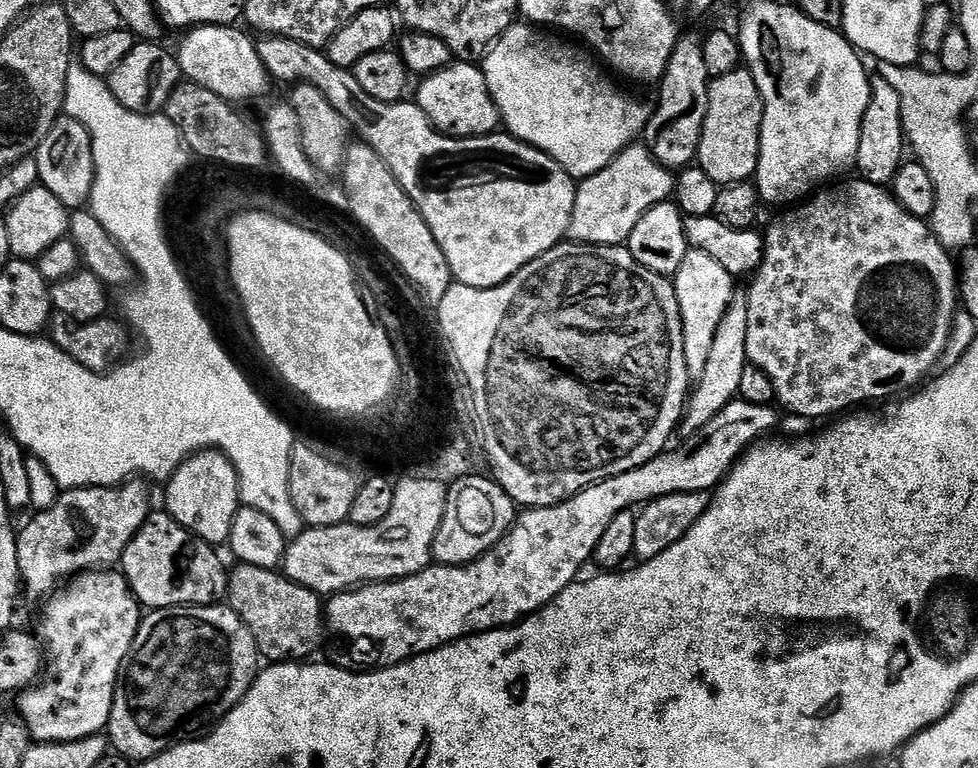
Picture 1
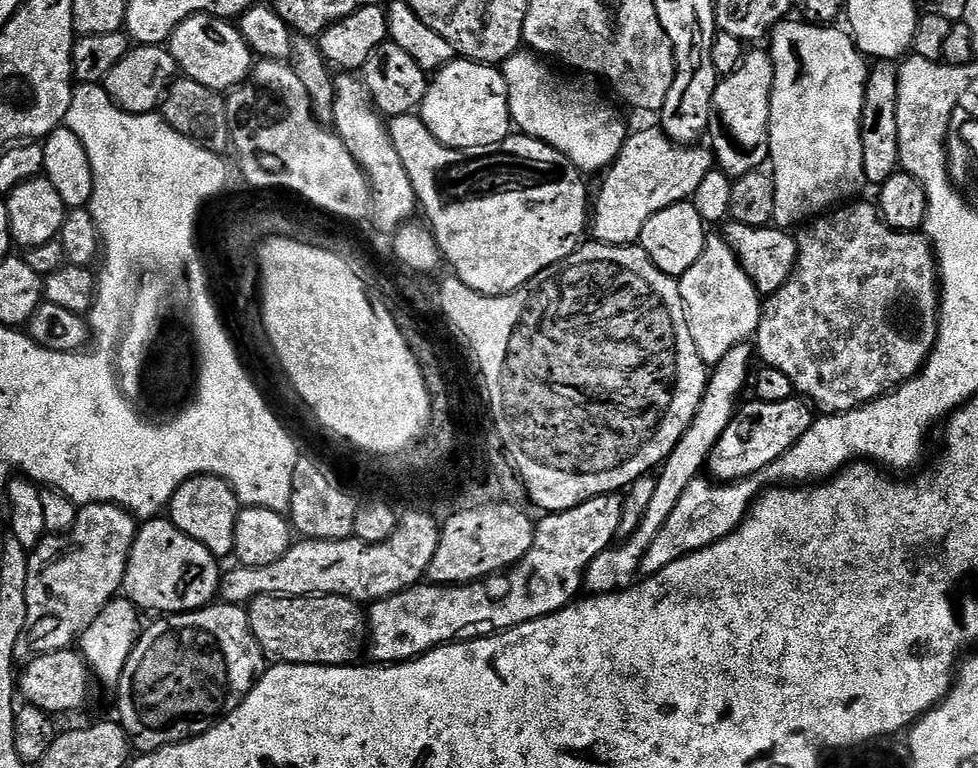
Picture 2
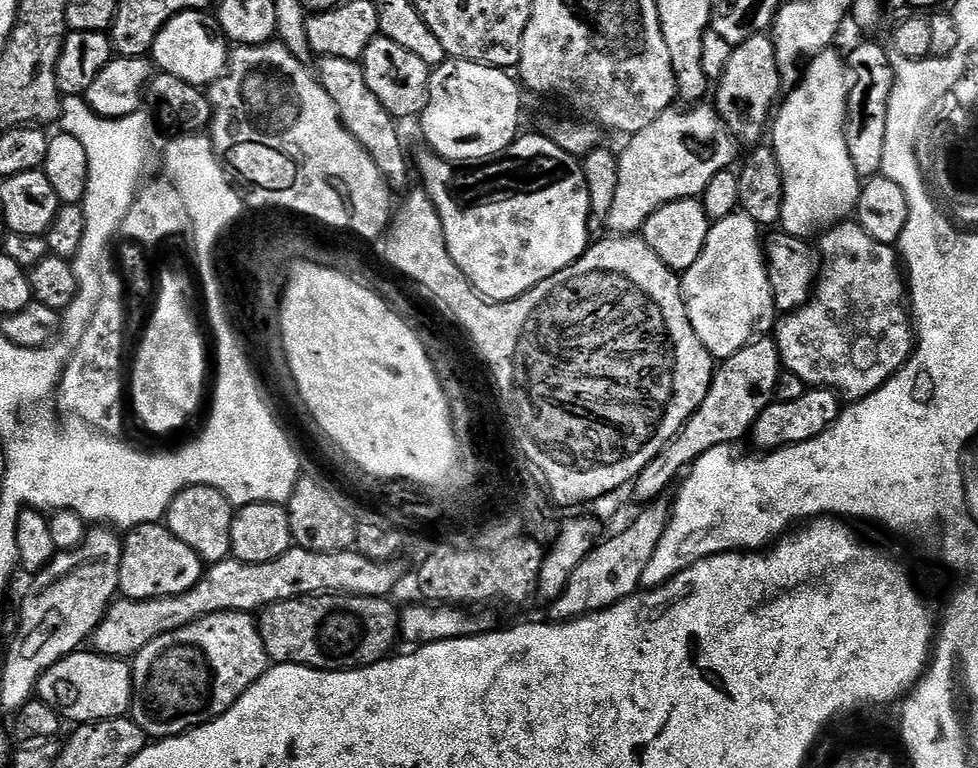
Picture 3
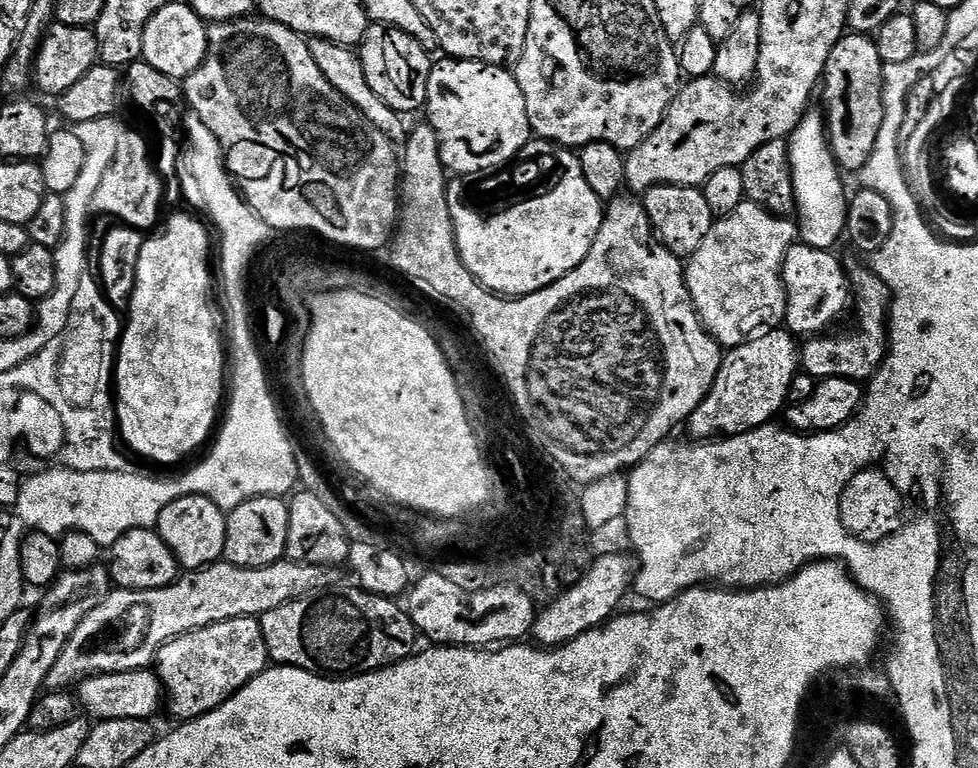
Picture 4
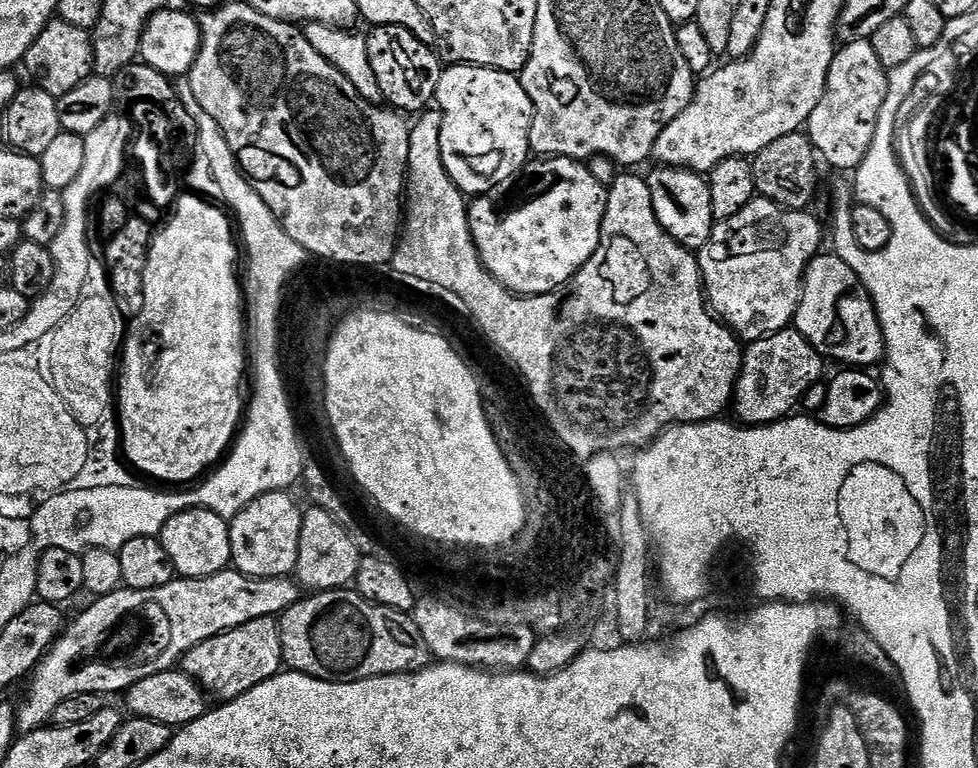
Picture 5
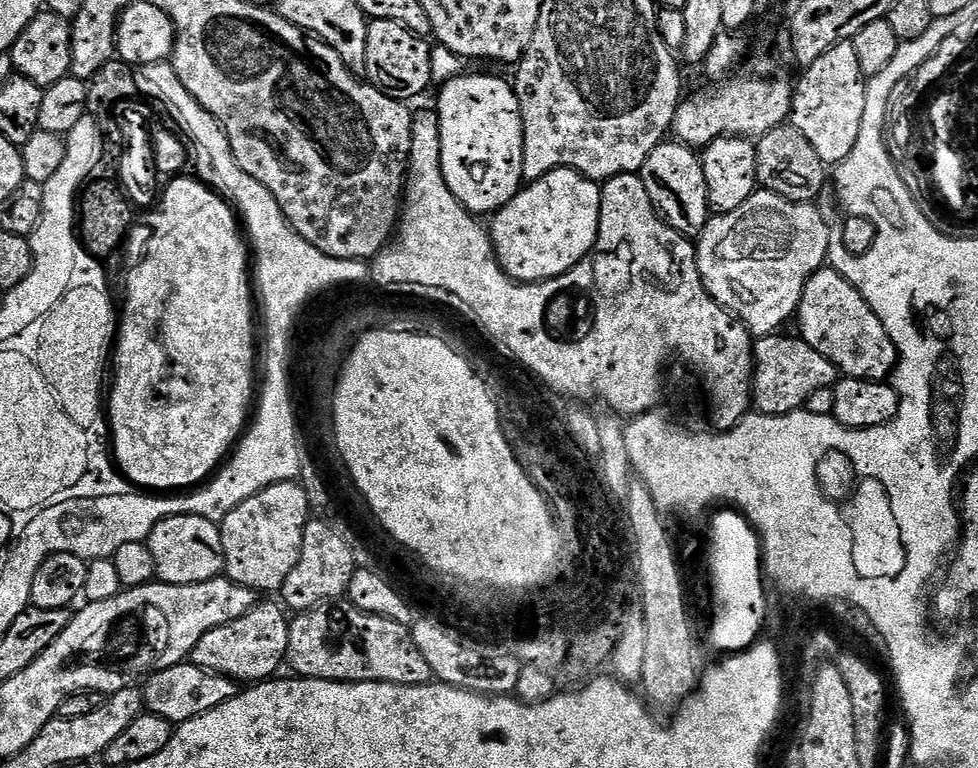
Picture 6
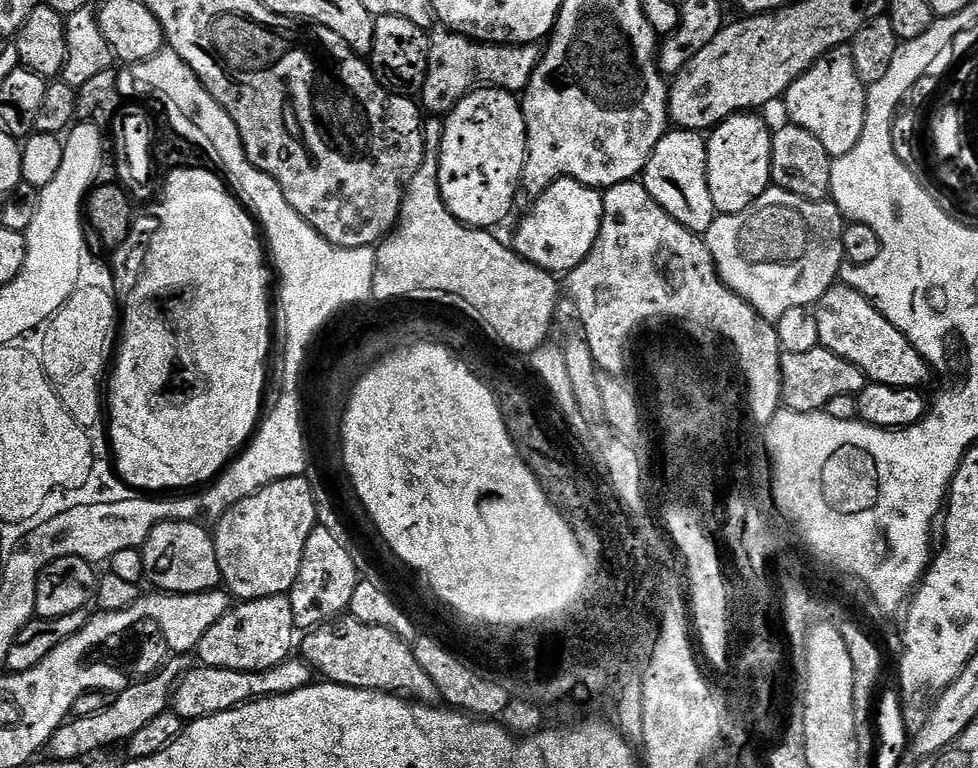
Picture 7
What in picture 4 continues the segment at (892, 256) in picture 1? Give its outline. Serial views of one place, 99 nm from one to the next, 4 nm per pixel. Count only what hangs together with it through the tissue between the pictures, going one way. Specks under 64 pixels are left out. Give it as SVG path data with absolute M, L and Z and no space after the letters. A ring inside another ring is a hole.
M871 267L851 269L850 272L850 288L854 293L854 312L856 308L856 329L849 336L828 336L832 334L824 334L819 338L812 338L807 341L808 344L802 348L802 368L809 376L813 378L823 378L826 376L837 376L838 378L846 378L847 380L855 380L857 382L871 381L876 375L876 371L880 369L880 363L886 355L886 313L890 308L890 296L885 286L876 277L876 273Z

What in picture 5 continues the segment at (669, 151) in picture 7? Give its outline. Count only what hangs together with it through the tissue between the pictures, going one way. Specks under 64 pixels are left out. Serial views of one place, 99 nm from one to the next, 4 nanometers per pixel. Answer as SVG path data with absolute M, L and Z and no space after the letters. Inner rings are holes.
M656 166L653 169L652 173L647 173L646 179L658 222L679 244L702 246L712 236L714 227L707 179L687 168Z

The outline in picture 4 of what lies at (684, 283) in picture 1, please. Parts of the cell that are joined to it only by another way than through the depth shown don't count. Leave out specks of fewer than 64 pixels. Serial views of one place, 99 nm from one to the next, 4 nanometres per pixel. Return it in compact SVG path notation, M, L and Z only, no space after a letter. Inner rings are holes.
M742 202L733 212L721 215L713 223L704 241L692 253L686 264L688 293L692 296L692 305L701 324L721 349L736 348L753 334L759 333L765 325L776 326L784 320L784 256L797 240L798 228L791 219L776 216L757 204Z

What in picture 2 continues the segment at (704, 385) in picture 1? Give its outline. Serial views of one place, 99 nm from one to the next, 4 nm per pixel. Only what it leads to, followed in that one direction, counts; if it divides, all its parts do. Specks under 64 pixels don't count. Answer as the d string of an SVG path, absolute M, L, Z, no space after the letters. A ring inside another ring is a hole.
M737 346L729 349L721 360L715 361L713 368L716 369L707 377L703 396L699 400L696 412L692 415L692 420L688 423L688 428L681 434L680 440L673 446L671 452L668 453L667 460L659 469L661 472L660 477L656 480L656 489L653 490L648 504L646 500L646 507L643 509L640 523L636 525L636 531L625 539L628 541L621 548L616 548L617 546L603 548L584 569L582 581L584 580L589 593L615 592L625 587L640 572L640 560L644 556L645 550L648 549L650 542L654 540L658 530L669 517L678 498L682 498L686 486L690 486L692 481L701 475L708 453L716 444L717 438L724 433L726 426L732 421L732 417L736 415L738 401L741 399L741 397L739 398L740 391L746 388L750 380L748 363L751 360L754 360L753 349L748 346Z

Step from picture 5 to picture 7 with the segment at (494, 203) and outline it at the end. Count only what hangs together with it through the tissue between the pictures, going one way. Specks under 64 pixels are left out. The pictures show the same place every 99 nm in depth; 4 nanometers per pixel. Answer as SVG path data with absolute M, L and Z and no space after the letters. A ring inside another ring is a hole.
M565 178L554 181L525 212L516 228L514 251L543 272L567 274L587 258L598 238L604 198L597 189Z

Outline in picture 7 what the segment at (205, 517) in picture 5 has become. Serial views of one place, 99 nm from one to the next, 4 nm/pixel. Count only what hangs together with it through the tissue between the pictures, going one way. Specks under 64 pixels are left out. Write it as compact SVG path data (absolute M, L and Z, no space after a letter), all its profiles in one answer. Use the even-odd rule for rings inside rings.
M164 520L155 524L142 545L144 575L153 589L169 594L211 592L221 583L216 541L203 523L191 520Z

